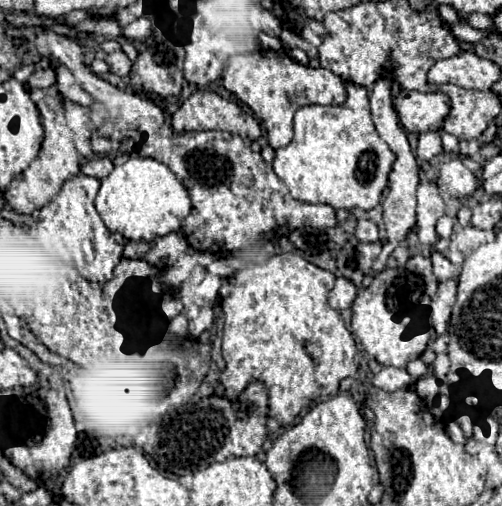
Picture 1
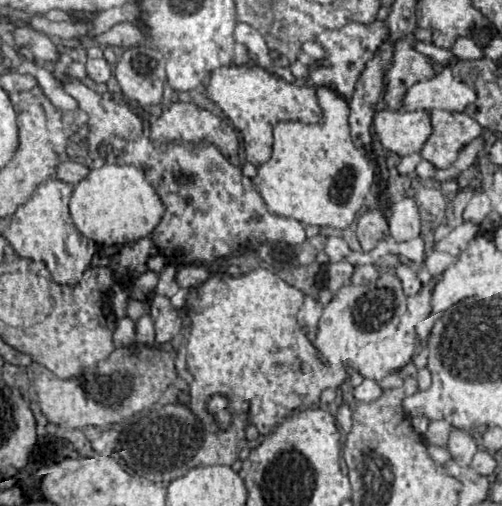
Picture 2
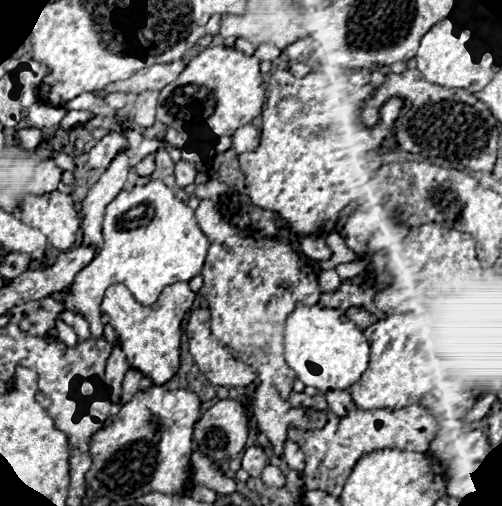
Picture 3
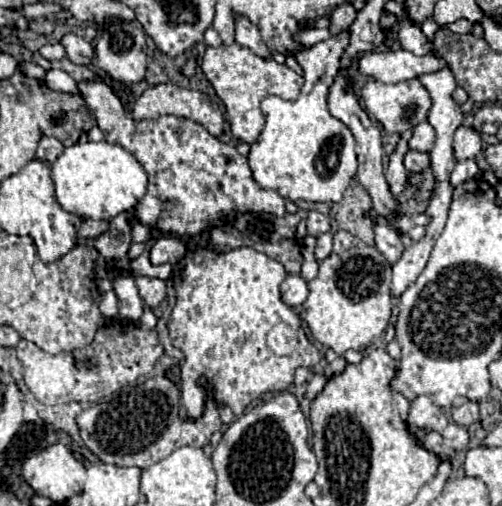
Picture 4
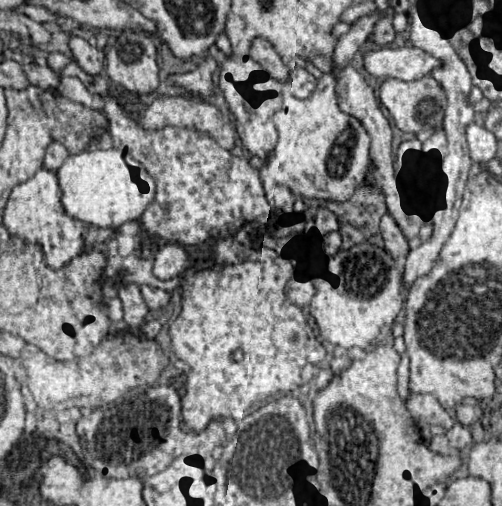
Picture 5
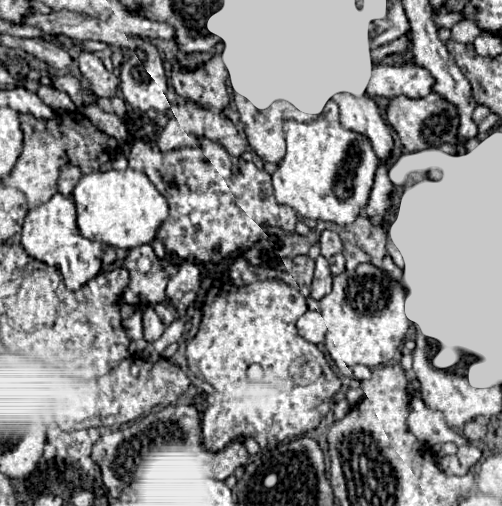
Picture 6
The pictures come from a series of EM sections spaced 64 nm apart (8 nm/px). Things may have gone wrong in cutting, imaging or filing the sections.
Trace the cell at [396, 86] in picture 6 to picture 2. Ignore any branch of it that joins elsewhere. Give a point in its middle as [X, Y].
[443, 93]

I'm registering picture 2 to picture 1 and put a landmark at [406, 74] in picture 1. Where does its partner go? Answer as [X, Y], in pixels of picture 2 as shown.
[388, 95]

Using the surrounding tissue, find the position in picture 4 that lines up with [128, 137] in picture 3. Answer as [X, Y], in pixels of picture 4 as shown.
[386, 212]

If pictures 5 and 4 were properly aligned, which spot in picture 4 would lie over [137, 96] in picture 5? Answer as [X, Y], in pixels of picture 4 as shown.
[126, 87]

